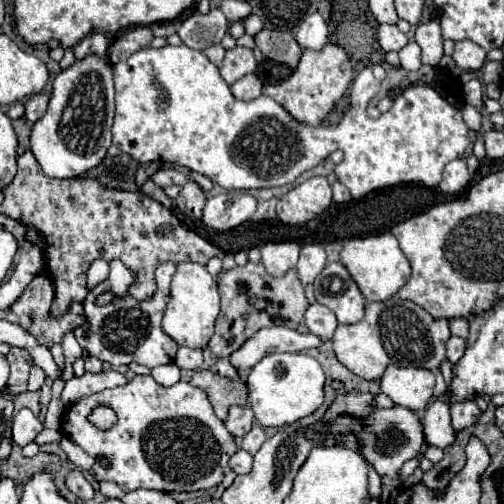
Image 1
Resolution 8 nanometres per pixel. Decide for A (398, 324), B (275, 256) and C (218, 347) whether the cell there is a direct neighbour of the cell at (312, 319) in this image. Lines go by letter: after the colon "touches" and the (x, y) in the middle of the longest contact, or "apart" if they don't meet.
A: touches (334, 332)
B: apart
C: touches (305, 311)

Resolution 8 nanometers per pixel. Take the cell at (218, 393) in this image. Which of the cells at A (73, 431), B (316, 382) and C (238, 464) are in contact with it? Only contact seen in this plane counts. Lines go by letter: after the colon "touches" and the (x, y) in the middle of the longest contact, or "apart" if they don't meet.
A: touches (208, 399)
B: touches (247, 390)
C: apart

